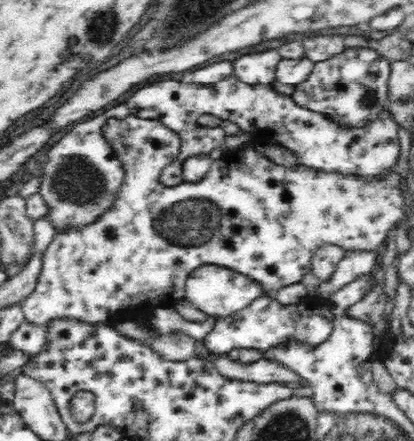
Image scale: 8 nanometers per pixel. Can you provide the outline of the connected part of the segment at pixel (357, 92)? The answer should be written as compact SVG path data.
M346 48L328 57L328 60L315 62L310 76L304 82L294 85L295 90L290 97L298 107L318 113L336 124L338 131L355 131L356 128L364 128L388 114L390 72L391 62L376 48Z

